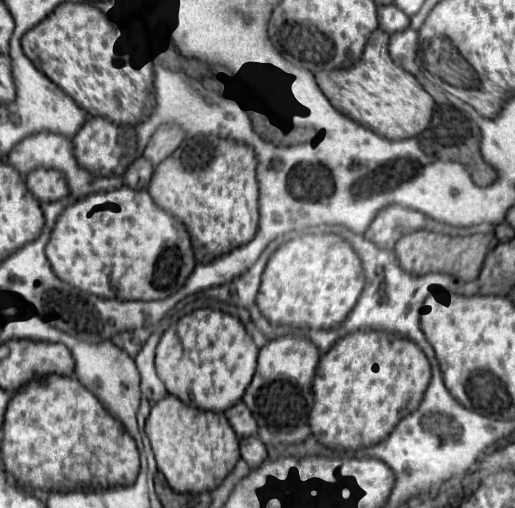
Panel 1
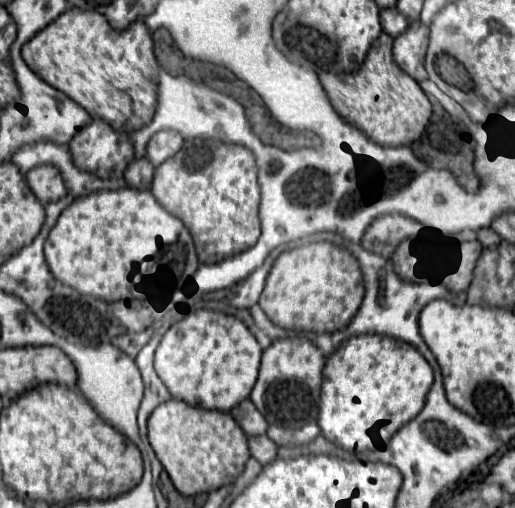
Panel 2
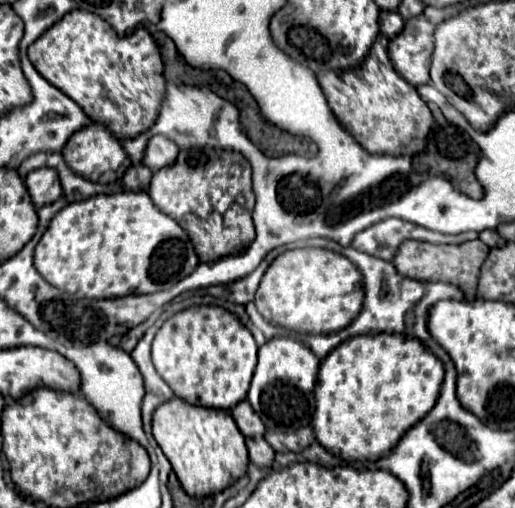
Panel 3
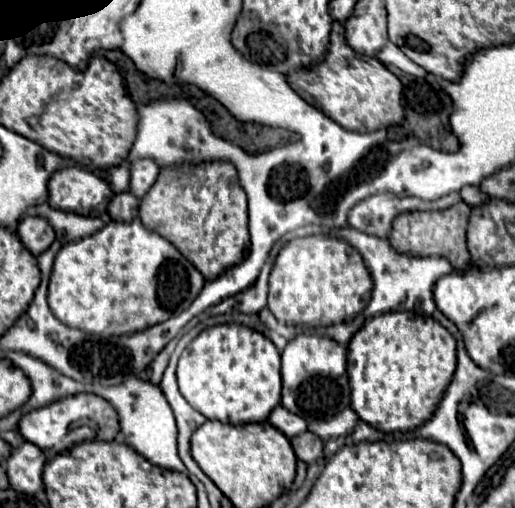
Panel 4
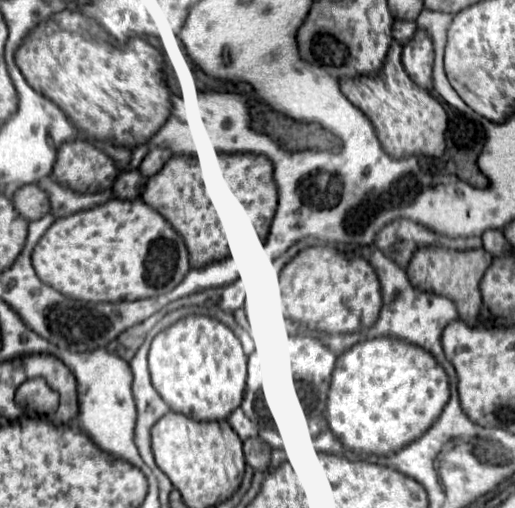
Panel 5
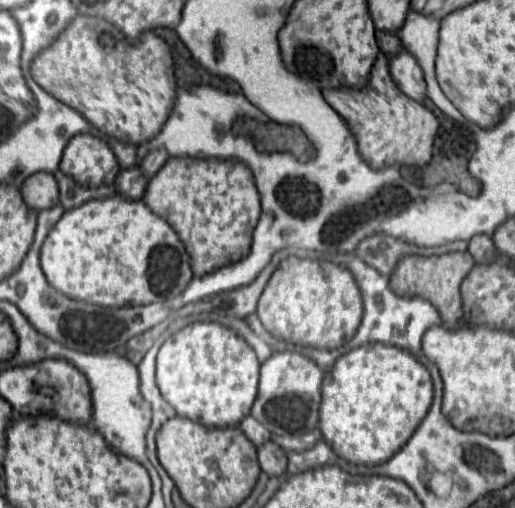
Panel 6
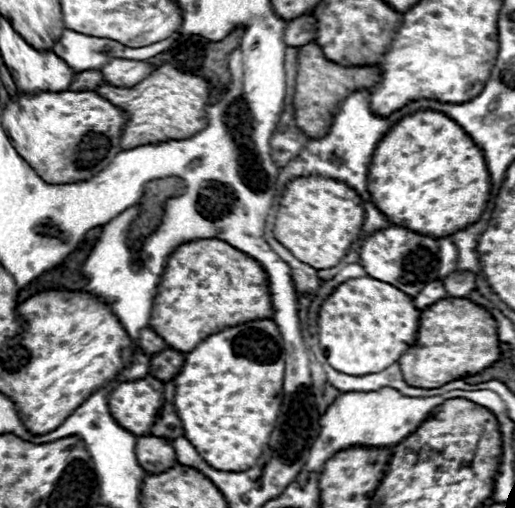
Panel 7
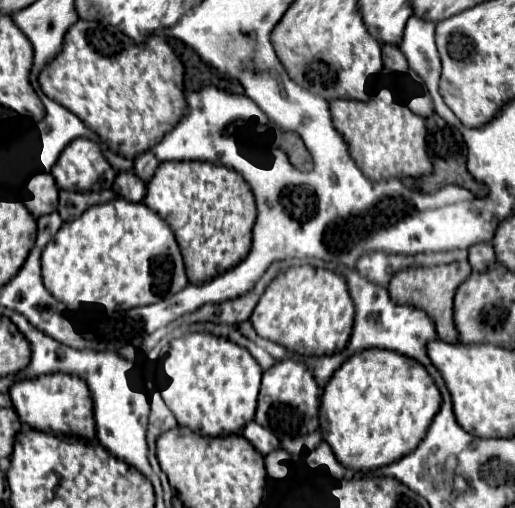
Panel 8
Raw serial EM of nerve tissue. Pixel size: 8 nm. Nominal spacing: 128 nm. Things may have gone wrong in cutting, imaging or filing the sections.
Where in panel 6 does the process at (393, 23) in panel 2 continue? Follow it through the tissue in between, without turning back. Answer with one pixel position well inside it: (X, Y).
(390, 46)

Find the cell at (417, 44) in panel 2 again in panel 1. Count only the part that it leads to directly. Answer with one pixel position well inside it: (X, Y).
(402, 49)

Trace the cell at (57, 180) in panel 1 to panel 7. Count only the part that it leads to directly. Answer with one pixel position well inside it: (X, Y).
(155, 454)

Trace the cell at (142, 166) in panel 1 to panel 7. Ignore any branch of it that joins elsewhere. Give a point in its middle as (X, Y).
(165, 366)

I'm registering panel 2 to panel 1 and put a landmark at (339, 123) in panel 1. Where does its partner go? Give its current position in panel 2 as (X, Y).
(340, 125)

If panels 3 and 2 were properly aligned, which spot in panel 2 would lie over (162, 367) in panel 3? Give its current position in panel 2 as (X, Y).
(163, 375)

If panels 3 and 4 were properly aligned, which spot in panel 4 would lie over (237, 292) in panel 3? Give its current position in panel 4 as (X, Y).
(248, 300)

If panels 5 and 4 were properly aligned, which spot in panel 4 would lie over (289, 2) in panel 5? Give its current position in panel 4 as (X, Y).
(220, 8)

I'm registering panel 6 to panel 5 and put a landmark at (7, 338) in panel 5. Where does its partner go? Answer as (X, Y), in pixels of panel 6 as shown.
(17, 340)

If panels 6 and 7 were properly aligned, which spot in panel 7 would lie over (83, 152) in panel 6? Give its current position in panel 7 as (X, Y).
(124, 403)

